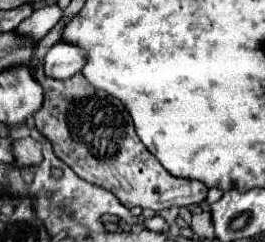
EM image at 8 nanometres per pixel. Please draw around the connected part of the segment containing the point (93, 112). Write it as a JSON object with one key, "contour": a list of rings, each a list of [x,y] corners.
{"contour":[[[43,60],[35,66],[35,78],[45,90],[41,110],[33,114],[37,130],[53,144],[57,158],[61,158],[83,180],[107,188],[127,208],[151,208],[155,212],[167,208],[193,206],[205,200],[207,186],[171,176],[157,162],[155,156],[139,142],[135,126],[127,108],[103,90],[95,90],[83,74],[75,74],[67,82],[47,78],[43,74]]]}

